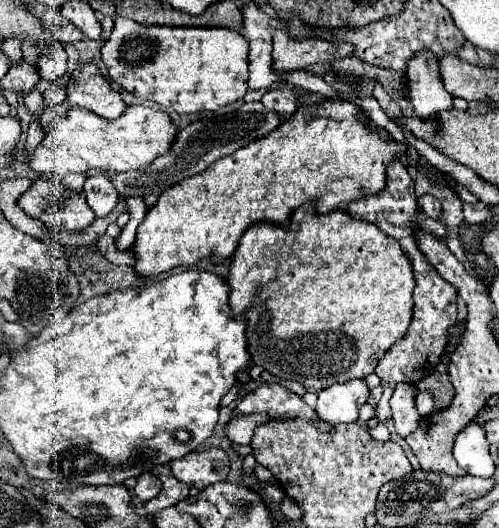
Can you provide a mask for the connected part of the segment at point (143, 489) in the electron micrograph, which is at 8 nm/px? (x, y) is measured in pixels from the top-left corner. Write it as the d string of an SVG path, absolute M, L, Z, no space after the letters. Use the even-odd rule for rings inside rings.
M141 473L133 491L141 501L149 501L161 491L161 481L153 473Z

